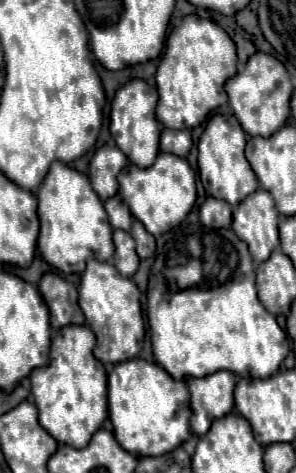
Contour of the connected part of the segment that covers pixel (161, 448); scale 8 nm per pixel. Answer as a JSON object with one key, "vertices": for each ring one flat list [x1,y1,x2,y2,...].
{"vertices":[[131,358,115,364,109,374,109,418,119,444,139,456,161,456,179,448,191,436,191,402,187,384,171,378,159,364]]}

